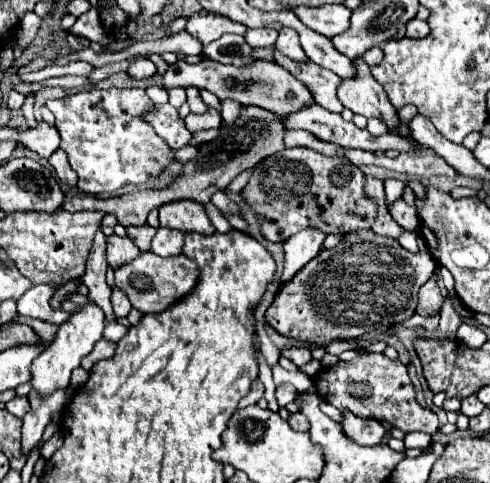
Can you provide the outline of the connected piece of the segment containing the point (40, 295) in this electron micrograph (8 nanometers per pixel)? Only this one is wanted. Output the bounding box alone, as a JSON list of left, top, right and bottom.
[18,284,68,324]

